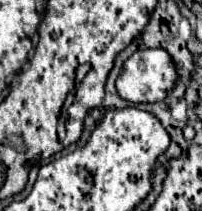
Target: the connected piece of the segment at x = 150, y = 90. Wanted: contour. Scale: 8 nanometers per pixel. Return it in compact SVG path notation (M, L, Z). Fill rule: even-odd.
M138 50L134 56L130 56L124 62L124 70L116 80L116 90L118 94L134 104L148 104L148 102L160 102L166 98L166 94L170 94L174 90L178 82L178 68L176 62L172 60L172 56L166 50Z

